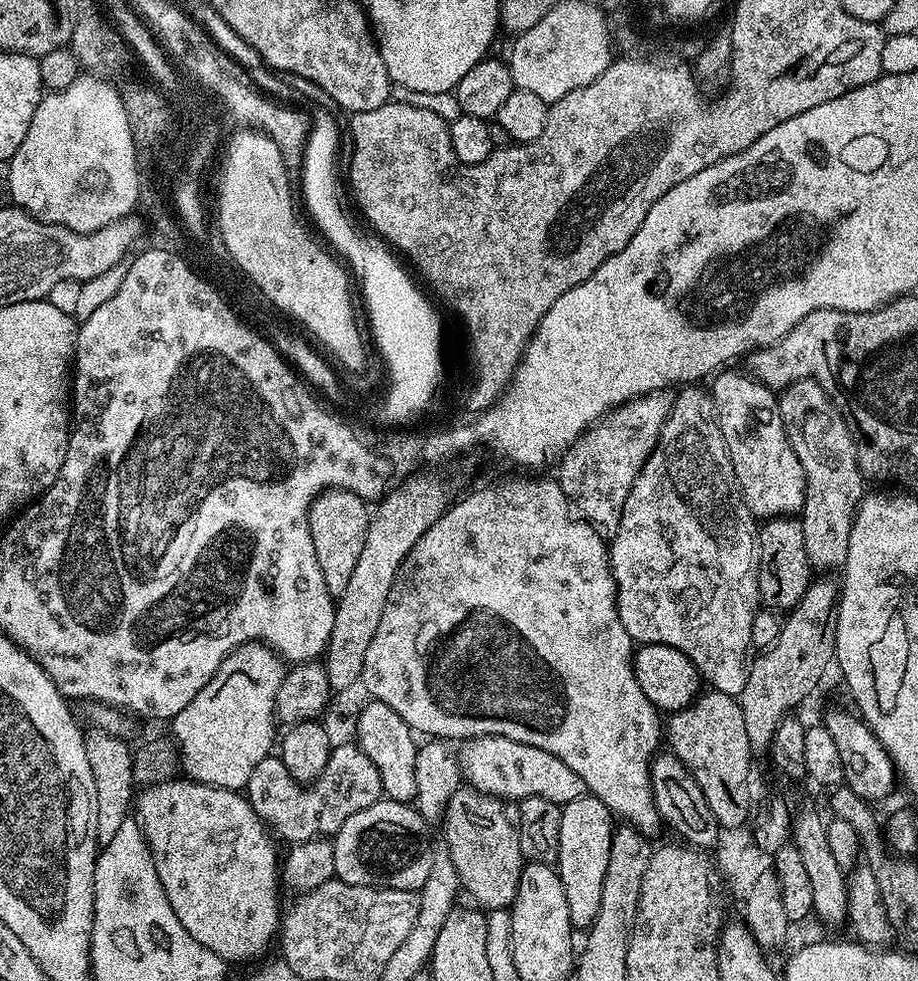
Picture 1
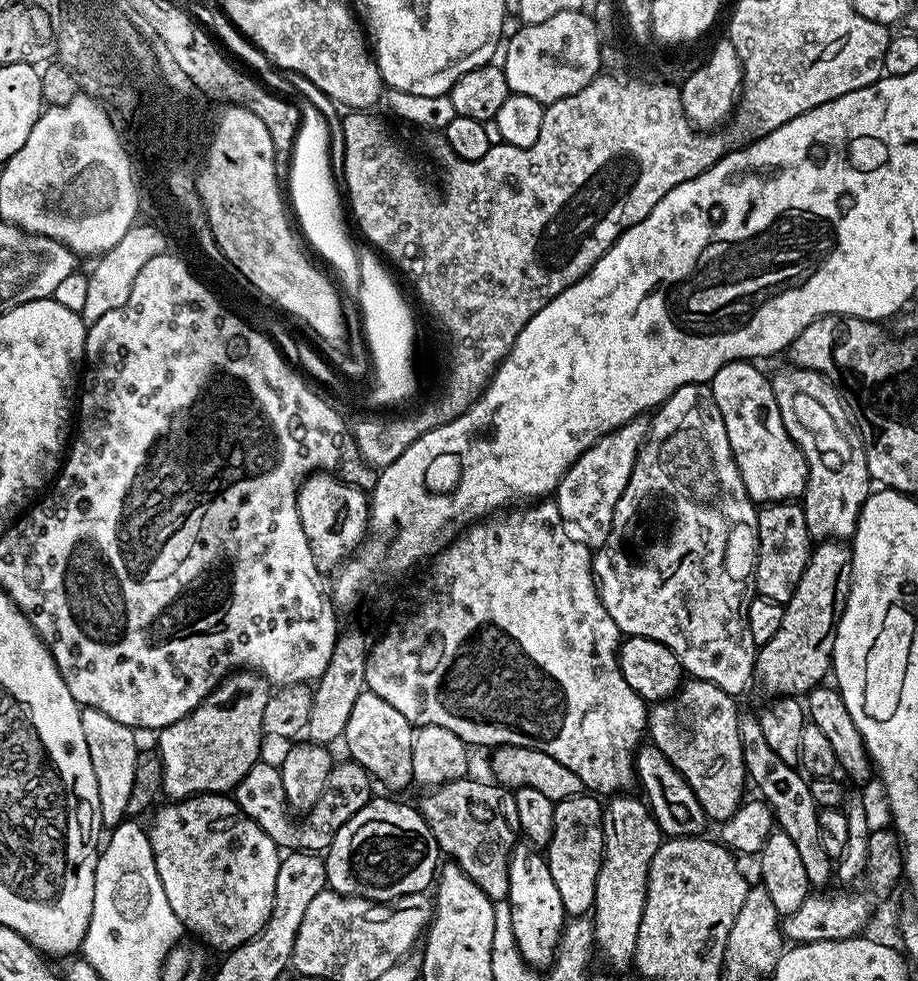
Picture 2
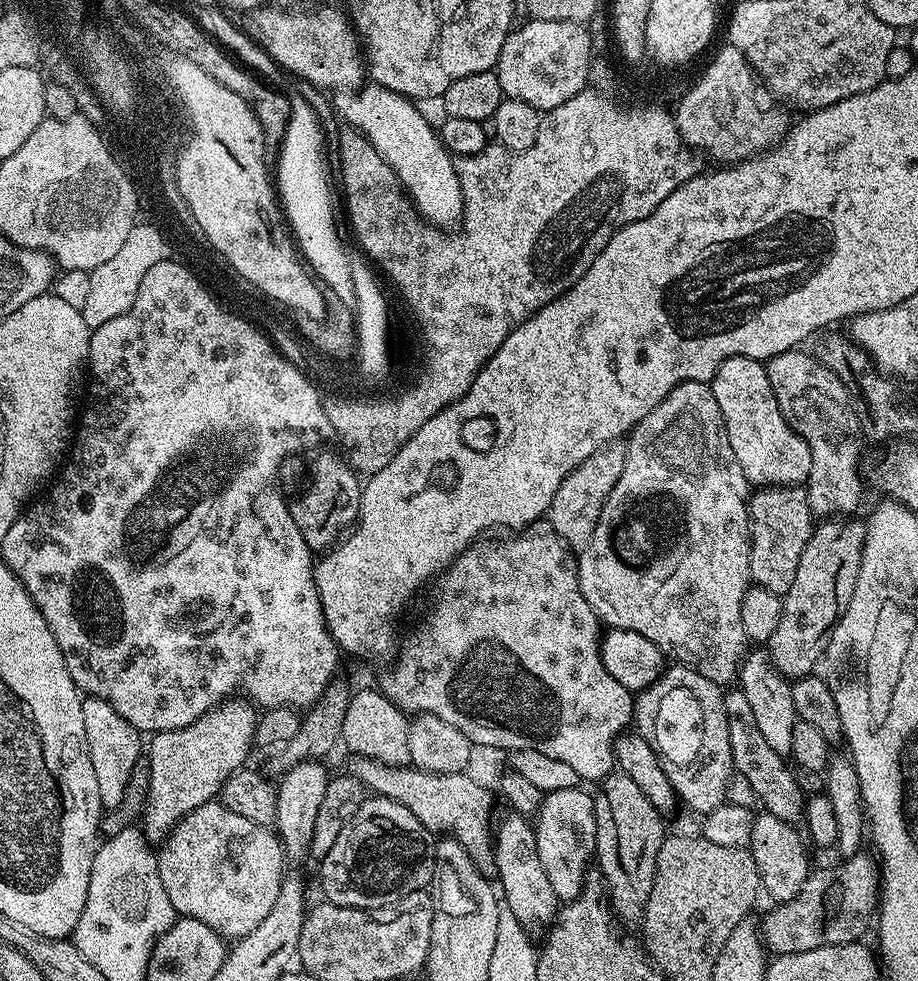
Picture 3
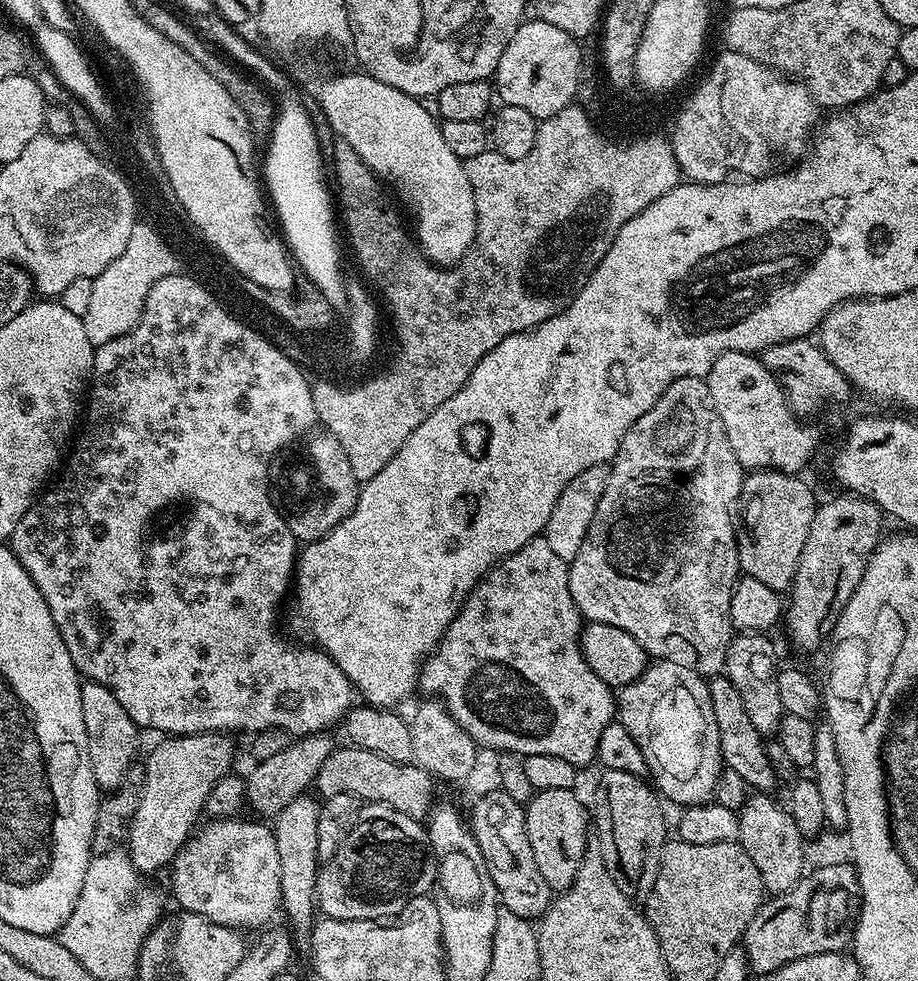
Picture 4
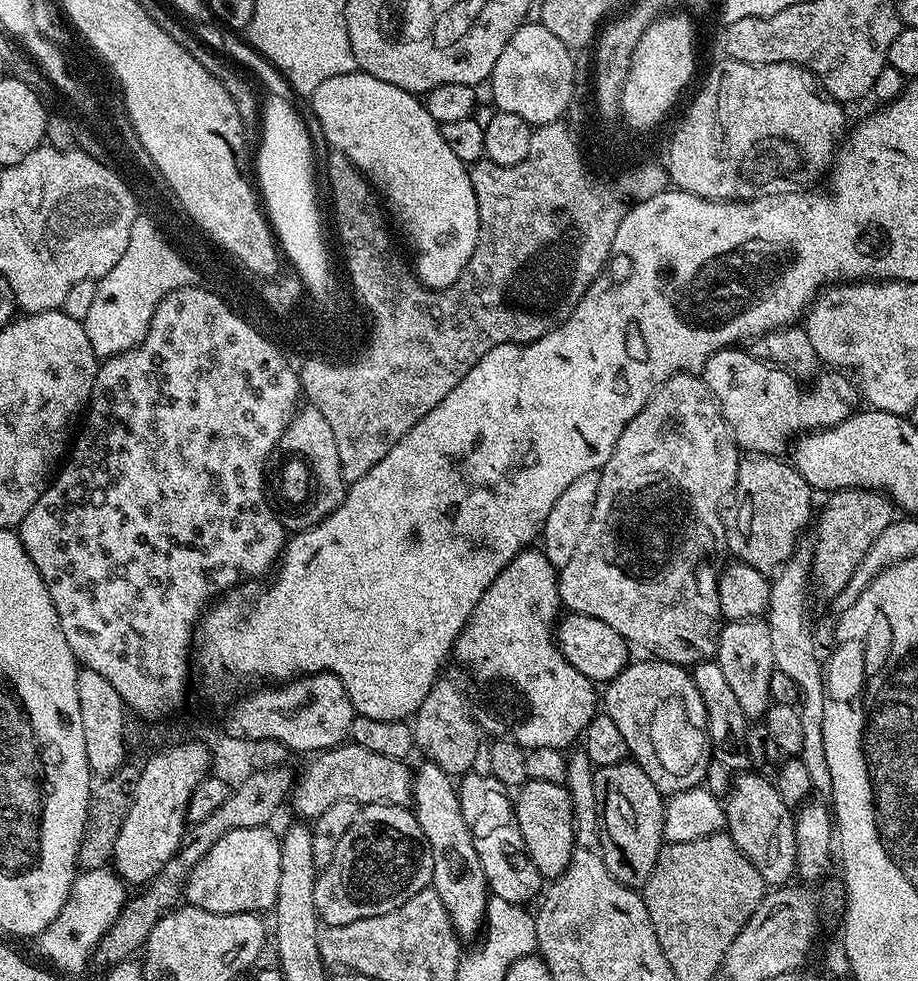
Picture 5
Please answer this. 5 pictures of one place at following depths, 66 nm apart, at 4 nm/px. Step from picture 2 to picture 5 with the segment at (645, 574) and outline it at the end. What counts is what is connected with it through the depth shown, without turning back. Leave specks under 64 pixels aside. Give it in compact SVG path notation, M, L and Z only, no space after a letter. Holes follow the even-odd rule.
M682 372L661 384L648 399L644 409L628 423L626 430L622 430L622 438L618 438L614 446L614 454L610 454L610 458L599 471L598 498L594 498L594 514L590 514L590 526L586 526L586 534L582 534L570 562L566 562L566 566L558 572L561 605L569 613L598 618L606 622L606 626L614 626L614 630L618 630L618 634L622 634L622 638L627 640L629 645L636 647L637 644L638 647L645 648L648 651L645 653L649 657L681 666L695 666L704 660L713 659L716 655L718 633L722 627L718 602L718 582L720 581L718 565L721 563L720 555L725 555L726 552L724 516L722 508L720 512L720 503L723 502L727 492L729 495L735 489L741 455L741 449L736 447L732 432L720 408L716 405L711 390L699 375Z

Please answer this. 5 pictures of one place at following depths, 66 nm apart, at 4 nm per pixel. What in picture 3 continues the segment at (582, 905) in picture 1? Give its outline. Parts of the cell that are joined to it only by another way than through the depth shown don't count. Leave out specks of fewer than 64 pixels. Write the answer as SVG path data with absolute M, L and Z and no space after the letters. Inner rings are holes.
M577 786L570 790L554 790L547 793L534 817L538 858L546 879L554 889L557 901L567 902L578 898L589 875L588 863L593 863L596 854L596 813L598 804Z

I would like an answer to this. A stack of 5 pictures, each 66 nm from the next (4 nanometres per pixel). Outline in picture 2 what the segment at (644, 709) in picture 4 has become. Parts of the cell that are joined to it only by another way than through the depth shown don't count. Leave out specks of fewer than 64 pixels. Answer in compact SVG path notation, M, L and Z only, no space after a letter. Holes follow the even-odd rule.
M688 678L681 683L680 691L675 696L663 702L653 703L648 713L646 732L650 742L658 750L662 750L662 754L666 754L666 758L670 758L672 765L680 771L682 778L686 778L690 790L694 790L694 798L698 798L709 821L729 820L738 811L746 796L742 740L738 734L738 722L742 714L740 710L736 710L736 704L738 704L737 697L726 694L726 690L714 686L714 682Z

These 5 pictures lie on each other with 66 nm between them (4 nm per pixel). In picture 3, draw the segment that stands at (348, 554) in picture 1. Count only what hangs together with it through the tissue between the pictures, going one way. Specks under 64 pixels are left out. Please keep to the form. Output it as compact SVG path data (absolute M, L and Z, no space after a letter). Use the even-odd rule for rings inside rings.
M326 450L317 451L315 455L320 464L316 464L315 470L310 475L316 480L316 488L312 488L312 496L308 496L308 500L304 500L300 508L291 509L294 526L298 526L309 549L313 553L320 554L331 549L356 523L356 518L360 514L362 480L343 455L335 456Z

